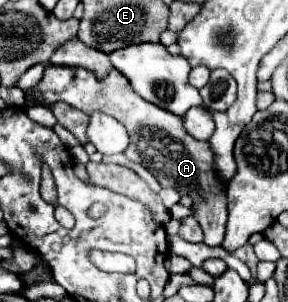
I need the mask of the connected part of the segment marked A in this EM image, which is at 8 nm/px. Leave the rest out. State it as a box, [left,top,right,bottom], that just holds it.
[26,65,228,247]

